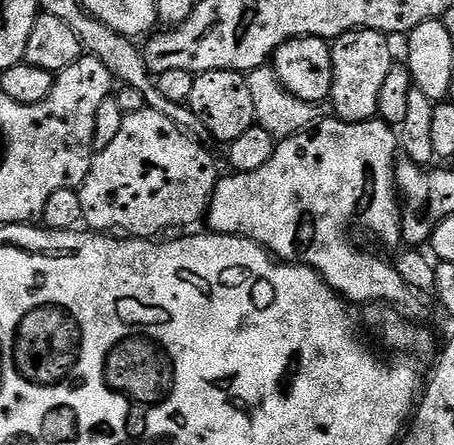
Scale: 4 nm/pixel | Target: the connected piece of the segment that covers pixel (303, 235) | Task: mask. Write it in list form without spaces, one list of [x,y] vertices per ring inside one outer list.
[[[340,117],[332,118],[322,118],[298,135],[280,140],[274,146],[273,156],[267,165],[254,171],[229,173],[226,179],[225,176],[218,178],[207,212],[208,230],[218,235],[243,235],[260,243],[278,260],[313,268],[325,280],[326,287],[350,304],[388,305],[414,321],[420,320],[420,315],[425,311],[421,304],[422,296],[405,284],[396,266],[392,262],[384,263],[377,255],[356,251],[349,240],[349,226],[356,215],[367,230],[377,235],[400,236],[401,209],[395,194],[393,172],[395,156],[399,151],[398,132],[377,117],[364,123],[348,123]]]

